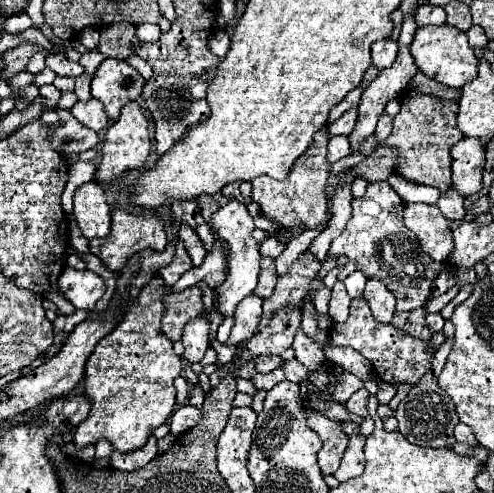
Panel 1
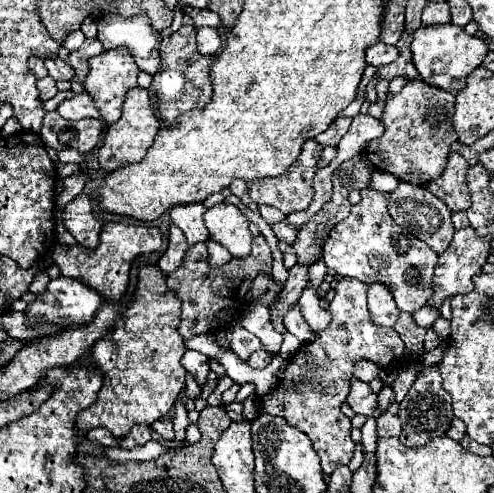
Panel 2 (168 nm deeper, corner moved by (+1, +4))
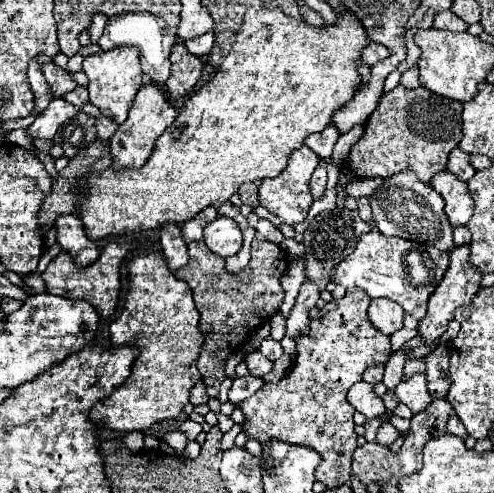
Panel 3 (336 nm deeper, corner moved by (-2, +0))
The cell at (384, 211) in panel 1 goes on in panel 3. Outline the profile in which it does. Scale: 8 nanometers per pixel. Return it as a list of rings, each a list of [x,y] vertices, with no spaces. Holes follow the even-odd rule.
[[[367,196],[359,198],[359,216],[363,222],[371,226],[371,230],[361,234],[353,254],[349,254],[341,264],[335,266],[335,282],[345,288],[361,288],[369,294],[369,298],[389,298],[403,306],[405,310],[403,328],[391,336],[391,344],[395,352],[395,350],[401,350],[403,344],[409,342],[413,336],[417,336],[419,320],[427,312],[427,298],[431,296],[435,286],[441,282],[441,276],[449,264],[449,254],[433,246],[417,244],[411,240],[383,236],[377,230],[377,224],[371,212],[371,202]]]

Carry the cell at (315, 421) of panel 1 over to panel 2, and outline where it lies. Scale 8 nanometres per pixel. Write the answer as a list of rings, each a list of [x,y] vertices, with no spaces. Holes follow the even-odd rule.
[[[342,278],[336,288],[334,300],[328,304],[328,312],[332,314],[332,322],[314,334],[314,340],[310,344],[304,344],[298,348],[298,352],[288,360],[288,366],[284,370],[284,376],[280,384],[260,398],[260,410],[270,416],[282,416],[290,426],[302,430],[314,444],[314,450],[320,456],[322,472],[332,474],[338,466],[344,466],[352,460],[354,454],[354,442],[350,438],[350,420],[340,412],[340,406],[346,402],[349,392],[350,380],[353,378],[354,362],[356,360],[370,360],[378,368],[390,368],[396,362],[404,358],[404,342],[400,340],[398,332],[394,328],[384,328],[372,322],[368,306],[366,306],[366,290],[368,286],[354,278]]]

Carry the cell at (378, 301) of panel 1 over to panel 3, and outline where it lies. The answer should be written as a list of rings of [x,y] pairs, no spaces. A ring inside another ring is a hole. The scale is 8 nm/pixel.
[[[375,298],[369,306],[369,320],[379,332],[391,336],[403,324],[403,308],[393,300]]]

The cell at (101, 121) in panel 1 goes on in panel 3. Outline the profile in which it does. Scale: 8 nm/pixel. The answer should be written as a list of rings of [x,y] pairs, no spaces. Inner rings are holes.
[[[53,98],[53,102],[35,118],[35,122],[27,128],[29,138],[53,138],[57,128],[65,122],[73,120],[79,114],[79,108],[63,98]]]

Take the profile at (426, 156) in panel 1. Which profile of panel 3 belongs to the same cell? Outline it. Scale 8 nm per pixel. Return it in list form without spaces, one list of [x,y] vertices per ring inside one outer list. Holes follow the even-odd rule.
[[[397,86],[381,96],[379,106],[373,110],[373,114],[365,124],[363,138],[349,152],[349,166],[355,170],[359,178],[373,178],[373,176],[389,178],[399,172],[411,170],[423,184],[429,184],[437,172],[447,168],[447,156],[453,148],[457,148],[461,140],[461,110],[463,110],[461,102],[437,96],[423,86],[413,90]]]

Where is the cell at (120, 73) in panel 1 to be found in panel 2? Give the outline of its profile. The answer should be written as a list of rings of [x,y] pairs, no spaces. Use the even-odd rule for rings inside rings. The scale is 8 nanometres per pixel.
[[[128,48],[106,50],[104,54],[90,58],[88,64],[90,64],[90,72],[88,72],[86,80],[84,80],[84,88],[92,96],[102,120],[106,124],[114,124],[120,118],[120,114],[122,114],[122,102],[124,102],[126,92],[136,86],[136,76],[138,76],[140,70],[134,64],[134,58],[130,56]]]

